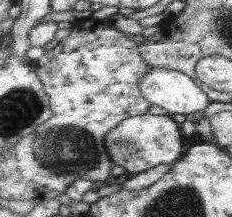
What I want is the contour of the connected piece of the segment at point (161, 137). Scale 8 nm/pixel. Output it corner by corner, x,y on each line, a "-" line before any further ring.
148,112
127,118
105,136
105,145
112,162
135,175
159,164
176,163
187,154
180,123
170,114
156,115

